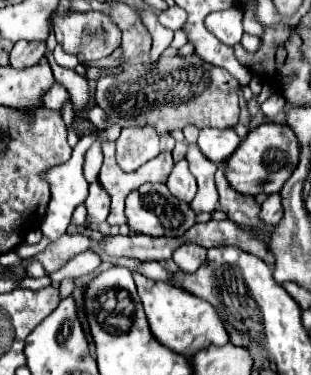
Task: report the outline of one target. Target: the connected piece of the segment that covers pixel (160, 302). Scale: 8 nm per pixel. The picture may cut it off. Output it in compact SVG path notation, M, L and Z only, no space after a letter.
M133 273L139 297L143 301L143 309L151 327L151 333L157 337L159 343L169 347L175 353L181 353L185 357L193 357L197 351L209 347L209 345L227 345L229 337L219 321L217 311L211 303L191 295L189 291L163 283L163 281L151 281L143 277L141 273Z

